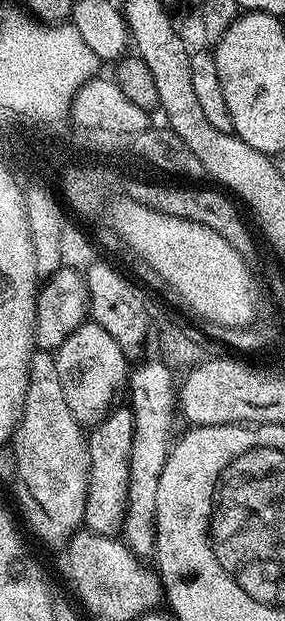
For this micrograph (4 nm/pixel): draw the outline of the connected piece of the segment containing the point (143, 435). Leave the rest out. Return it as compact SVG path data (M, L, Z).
M166 360L147 361L130 370L129 393L131 402L129 408L135 426L133 427L133 451L129 451L129 491L127 492L127 506L125 519L121 530L121 540L134 557L151 559L155 556L155 512L157 511L157 483L161 479L161 471L165 471L167 454L171 452L173 436L171 437L171 423L177 417L177 377L171 374L172 366Z

